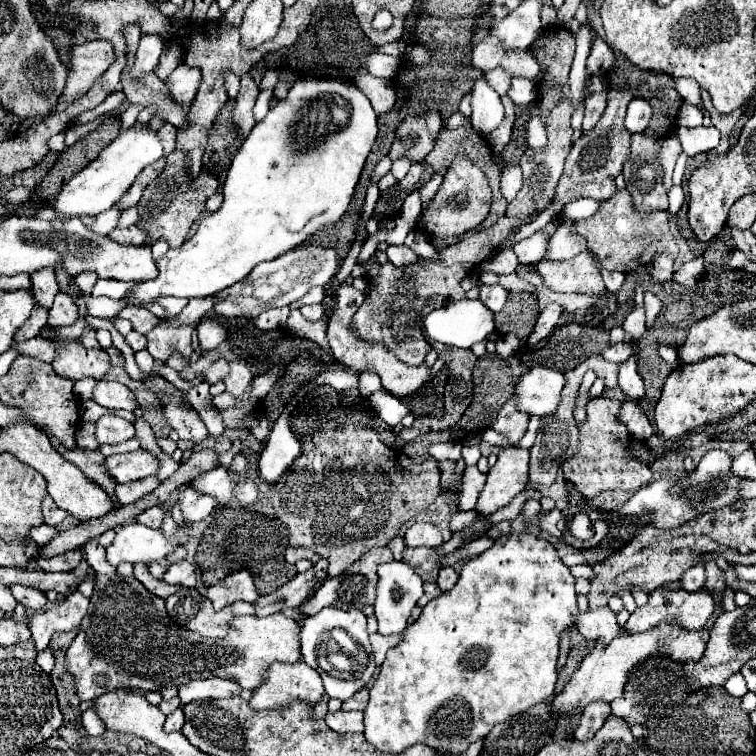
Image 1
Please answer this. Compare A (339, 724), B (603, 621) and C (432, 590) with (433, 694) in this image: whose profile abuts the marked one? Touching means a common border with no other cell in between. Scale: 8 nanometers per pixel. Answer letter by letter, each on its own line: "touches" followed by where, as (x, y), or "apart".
A: touches (362, 722)
B: touches (574, 618)
C: touches (433, 599)

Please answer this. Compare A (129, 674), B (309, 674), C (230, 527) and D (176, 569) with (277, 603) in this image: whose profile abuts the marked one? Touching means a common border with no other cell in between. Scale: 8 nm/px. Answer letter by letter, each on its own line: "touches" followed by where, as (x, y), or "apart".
A: touches (267, 615)
B: apart
C: touches (280, 586)
D: apart

